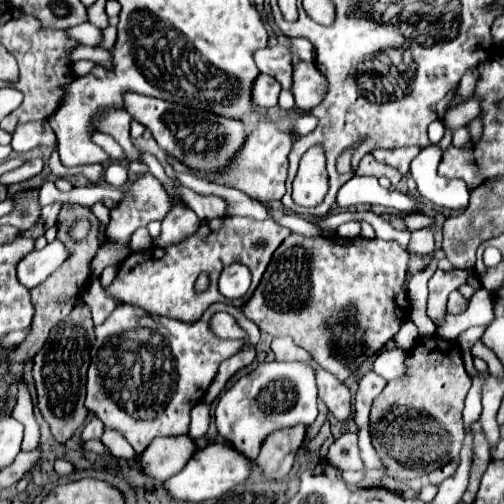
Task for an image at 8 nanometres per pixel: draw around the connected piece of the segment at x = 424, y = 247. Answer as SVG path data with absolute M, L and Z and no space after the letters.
M423 228L411 234L411 250L415 252L431 252L433 250L433 232L431 228Z

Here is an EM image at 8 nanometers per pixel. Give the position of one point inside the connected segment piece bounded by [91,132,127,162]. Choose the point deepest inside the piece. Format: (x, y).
(115, 152)

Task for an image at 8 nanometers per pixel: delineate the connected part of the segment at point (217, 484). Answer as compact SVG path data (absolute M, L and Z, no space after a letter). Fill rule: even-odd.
M209 444L209 448L205 446L205 448L197 450L193 454L193 458L187 462L187 466L179 474L169 478L165 482L165 486L177 500L203 502L203 500L217 498L217 496L233 490L237 484L243 484L251 476L253 466L255 466L255 460L251 460L249 456L243 456L243 452L239 452L231 444Z

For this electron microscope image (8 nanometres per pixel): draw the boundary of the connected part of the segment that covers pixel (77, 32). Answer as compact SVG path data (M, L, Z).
M89 22L87 24L79 24L79 26L73 26L73 28L67 30L67 34L71 38L79 40L85 46L93 46L93 48L95 48L95 44L99 44L99 32L101 30L95 28L95 26L91 26Z

